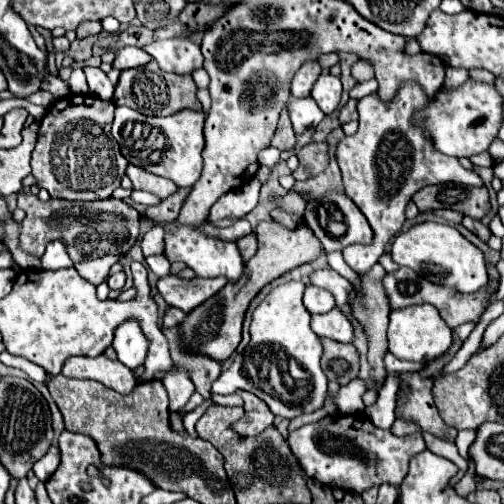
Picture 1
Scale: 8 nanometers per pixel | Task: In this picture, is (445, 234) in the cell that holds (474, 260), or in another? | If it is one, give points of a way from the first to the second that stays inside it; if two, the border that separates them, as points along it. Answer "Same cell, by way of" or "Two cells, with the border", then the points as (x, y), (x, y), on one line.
Same cell, by way of (460, 250)

